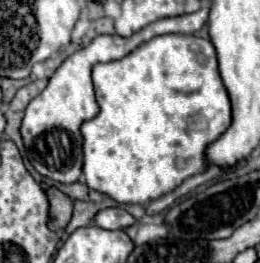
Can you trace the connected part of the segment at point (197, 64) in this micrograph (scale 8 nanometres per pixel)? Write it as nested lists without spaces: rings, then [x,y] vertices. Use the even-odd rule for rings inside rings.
[[[154,36],[120,60],[96,64],[92,68],[92,80],[100,112],[80,126],[84,138],[82,172],[92,190],[102,192],[116,202],[146,204],[172,192],[188,176],[202,172],[206,168],[206,146],[214,142],[232,120],[228,92],[218,72],[216,50],[210,40],[198,36]]]

